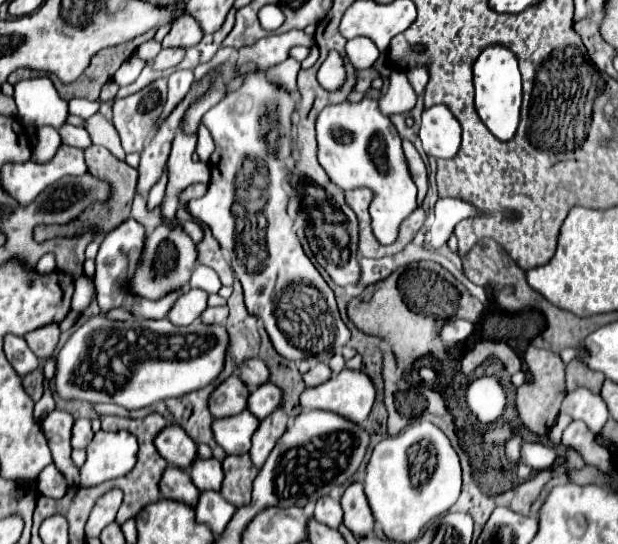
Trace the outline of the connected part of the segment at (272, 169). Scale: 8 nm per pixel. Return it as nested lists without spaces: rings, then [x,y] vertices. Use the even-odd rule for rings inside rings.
[[[288,31],[284,35],[270,35],[260,39],[256,45],[240,49],[240,57],[238,63],[244,65],[244,61],[254,61],[258,65],[258,71],[254,75],[246,75],[244,77],[244,85],[232,93],[228,93],[218,105],[214,105],[202,119],[202,123],[210,129],[214,143],[216,143],[216,151],[212,153],[212,161],[210,167],[220,169],[220,175],[214,173],[210,179],[210,187],[208,193],[202,199],[194,199],[190,201],[188,209],[190,213],[200,219],[202,223],[206,223],[214,237],[218,239],[224,257],[232,263],[236,277],[240,279],[242,287],[244,287],[244,299],[246,299],[246,307],[252,315],[260,317],[264,321],[264,329],[276,349],[276,353],[280,353],[282,357],[286,357],[288,361],[302,361],[308,357],[318,357],[318,359],[328,359],[332,357],[336,351],[340,351],[348,341],[350,341],[350,331],[344,325],[344,321],[340,319],[338,307],[336,307],[336,299],[332,289],[328,287],[328,283],[322,279],[322,275],[318,273],[318,269],[310,263],[310,259],[304,255],[302,245],[296,237],[296,233],[292,231],[292,219],[286,213],[286,205],[288,205],[288,195],[284,189],[284,179],[286,179],[286,169],[284,169],[284,157],[290,155],[290,127],[292,127],[292,113],[294,113],[294,97],[278,87],[274,87],[266,75],[264,69],[278,65],[282,61],[288,59],[288,51],[294,45],[312,45],[312,39],[304,33],[304,31]],[[262,117],[272,117],[274,123],[278,125],[278,141],[276,147],[268,145],[268,137],[262,131]],[[246,163],[260,163],[260,173],[256,171],[256,175],[246,175],[244,165]],[[264,213],[266,217],[266,225],[262,227],[262,223],[256,221],[256,215]]]

